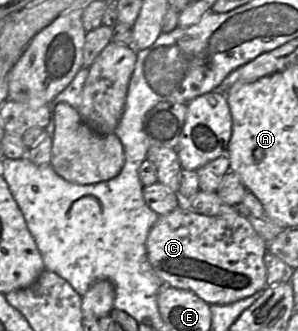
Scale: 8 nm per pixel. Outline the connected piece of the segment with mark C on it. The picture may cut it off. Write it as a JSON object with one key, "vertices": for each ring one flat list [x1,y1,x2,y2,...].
{"vertices":[[182,203,172,212,159,215,149,231,146,248,148,260,165,286,191,291,209,305,233,303,262,291,267,286,264,256,268,252,268,242,238,211,207,216,196,213]]}

